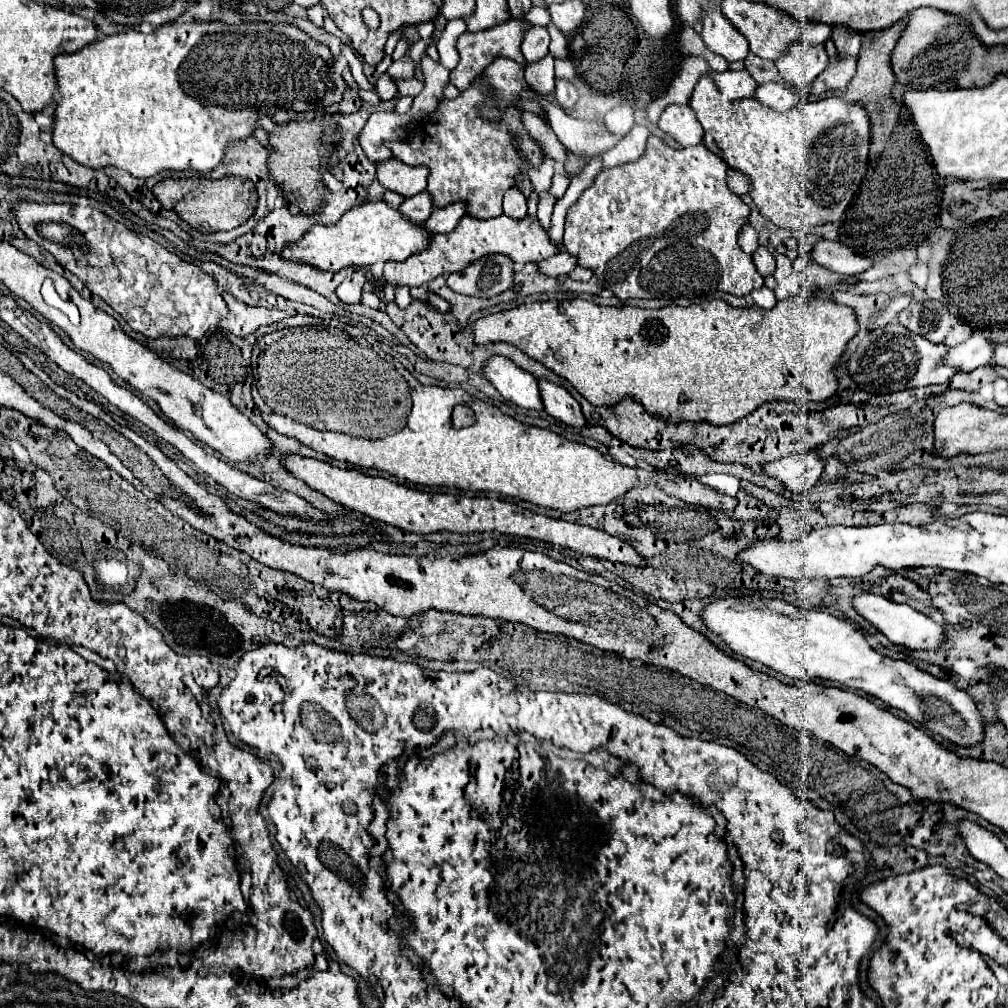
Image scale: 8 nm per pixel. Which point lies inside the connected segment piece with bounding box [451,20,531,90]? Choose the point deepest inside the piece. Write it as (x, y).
(476, 49)

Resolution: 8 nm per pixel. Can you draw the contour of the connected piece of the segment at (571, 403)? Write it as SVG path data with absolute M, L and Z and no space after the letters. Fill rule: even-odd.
M539 380L539 390L541 390L541 398L545 404L545 412L549 416L553 416L555 420L573 426L573 428L585 428L587 420L581 412L579 402L561 386L551 384L547 380Z

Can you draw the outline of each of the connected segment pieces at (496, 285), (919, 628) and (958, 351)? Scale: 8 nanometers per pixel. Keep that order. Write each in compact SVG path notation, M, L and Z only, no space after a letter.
M503 254L485 256L463 272L449 274L447 284L457 294L493 298L513 284L513 262Z
M861 594L853 598L853 606L861 616L865 616L873 626L877 626L877 630L883 632L897 646L903 646L907 650L943 650L947 646L947 634L943 626L939 626L925 614L915 612L907 604L895 604L877 594Z
M973 332L965 342L947 348L945 364L959 372L973 372L975 368L987 366L991 362L995 346L985 338L983 332Z

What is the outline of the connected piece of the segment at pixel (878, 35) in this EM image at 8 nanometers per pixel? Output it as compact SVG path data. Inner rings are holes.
M901 20L899 24L887 28L887 30L879 30L879 32L867 32L861 34L861 54L859 54L859 62L857 62L857 72L853 76L853 80L849 82L843 100L851 102L851 104L861 104L871 120L871 148L869 148L869 156L879 156L879 152L883 152L883 148L887 148L887 140L891 136L891 128L895 128L895 120L899 120L899 104L891 98L891 88L895 84L895 76L891 70L891 50L895 48L897 38L901 36L901 30L905 28L907 20Z

